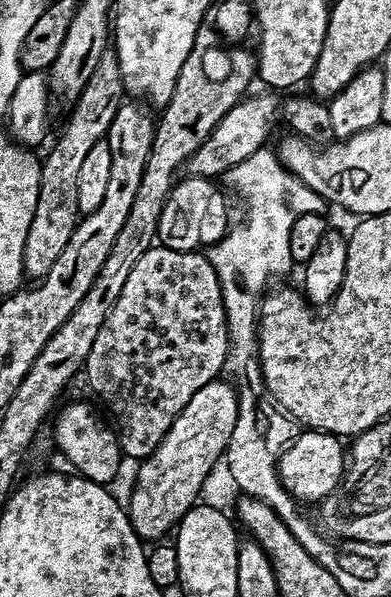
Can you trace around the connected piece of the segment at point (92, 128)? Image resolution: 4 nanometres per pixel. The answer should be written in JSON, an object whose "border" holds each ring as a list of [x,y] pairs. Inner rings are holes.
{"border":[[[106,51],[101,54],[99,63],[95,63],[91,79],[87,79],[83,91],[72,102],[73,110],[69,113],[69,122],[62,127],[57,142],[50,147],[49,154],[41,161],[39,203],[35,203],[35,215],[31,217],[31,231],[27,231],[27,243],[23,247],[26,278],[45,277],[47,271],[51,271],[51,263],[55,263],[55,259],[63,255],[63,247],[67,247],[67,239],[71,239],[79,220],[77,212],[79,167],[91,151],[91,147],[108,138],[111,119],[115,119],[115,111],[119,111],[125,96],[119,59],[116,52]]]}

